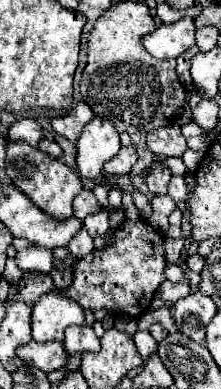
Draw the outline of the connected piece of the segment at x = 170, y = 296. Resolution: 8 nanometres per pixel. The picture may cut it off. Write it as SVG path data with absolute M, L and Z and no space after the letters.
M182 280L182 282L162 282L160 288L158 288L158 298L160 300L166 300L166 302L178 302L180 298L188 296L190 294L190 286L188 286L188 280Z

